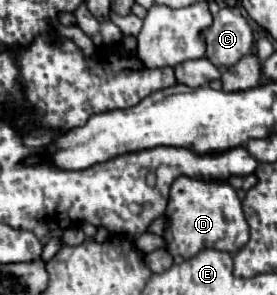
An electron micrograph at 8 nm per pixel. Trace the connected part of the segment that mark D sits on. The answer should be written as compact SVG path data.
M179 176L171 184L171 198L167 206L167 216L171 220L165 240L167 250L173 256L183 256L185 260L195 256L203 248L215 248L235 254L249 240L249 226L237 198L235 188L227 180L203 180Z

